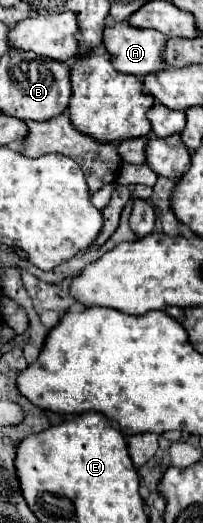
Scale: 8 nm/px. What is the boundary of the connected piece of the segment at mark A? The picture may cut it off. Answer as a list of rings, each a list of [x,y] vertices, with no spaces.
[[[115,22],[103,28],[103,44],[111,54],[113,68],[123,74],[145,78],[149,72],[165,68],[161,58],[165,36],[157,30],[141,30],[127,22]]]

